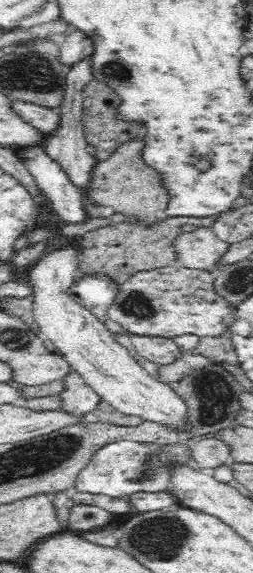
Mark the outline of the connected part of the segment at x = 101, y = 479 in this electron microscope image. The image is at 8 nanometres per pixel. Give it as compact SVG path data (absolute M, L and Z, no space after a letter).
M119 440L107 443L93 452L86 465L73 479L73 491L101 493L113 498L129 498L136 493L171 492L173 472L179 466L189 466L197 471L200 465L190 456L190 443L159 444Z

